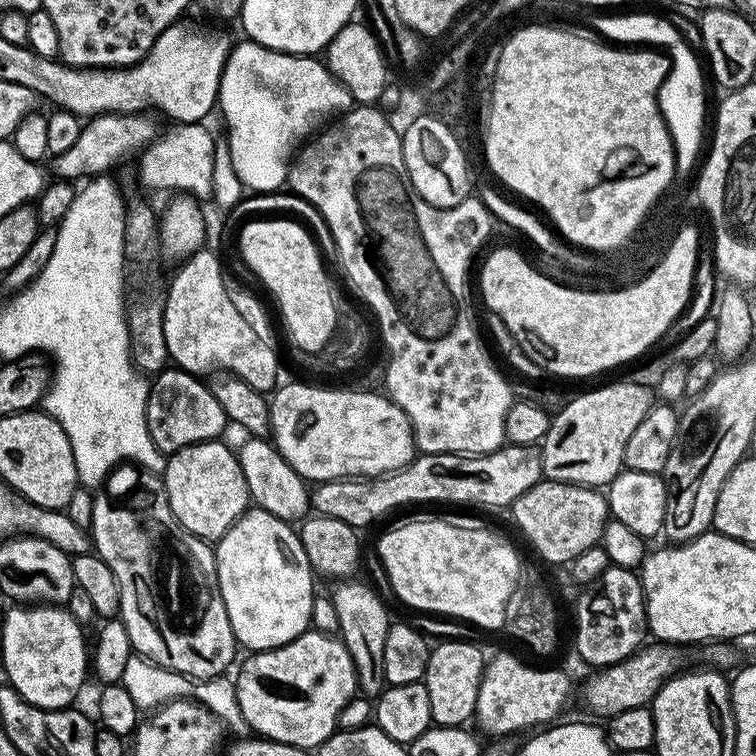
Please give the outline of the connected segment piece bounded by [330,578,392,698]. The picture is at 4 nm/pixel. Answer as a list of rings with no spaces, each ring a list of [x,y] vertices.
[[[350,578],[339,581],[330,595],[338,615],[338,634],[354,659],[357,687],[363,695],[375,698],[386,686],[382,670],[383,647],[386,646],[386,634],[389,633],[392,618],[388,616],[379,596],[370,587],[354,581]]]

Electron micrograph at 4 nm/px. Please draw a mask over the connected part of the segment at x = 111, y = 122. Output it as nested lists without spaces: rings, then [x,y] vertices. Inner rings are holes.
[[[105,114],[91,117],[84,124],[82,134],[74,142],[74,146],[51,161],[53,170],[57,172],[55,175],[61,180],[80,182],[85,178],[111,173],[111,168],[118,167],[123,160],[143,153],[158,135],[155,122],[148,116],[150,115]]]

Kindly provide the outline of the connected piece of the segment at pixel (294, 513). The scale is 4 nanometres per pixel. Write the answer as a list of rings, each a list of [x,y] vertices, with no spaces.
[[[253,436],[245,441],[245,444],[238,448],[238,459],[242,466],[242,474],[246,474],[251,503],[274,514],[274,518],[279,520],[296,522],[307,517],[310,512],[310,488],[304,477],[297,474],[294,466],[286,462],[286,458],[280,456],[271,439]]]

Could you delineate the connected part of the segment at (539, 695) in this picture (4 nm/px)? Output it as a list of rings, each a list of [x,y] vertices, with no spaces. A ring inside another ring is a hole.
[[[500,652],[484,665],[474,720],[480,723],[481,733],[489,732],[492,738],[504,738],[507,732],[520,732],[523,728],[536,730],[559,721],[560,711],[567,706],[571,696],[572,680],[566,673],[556,668],[531,668],[518,657]]]

